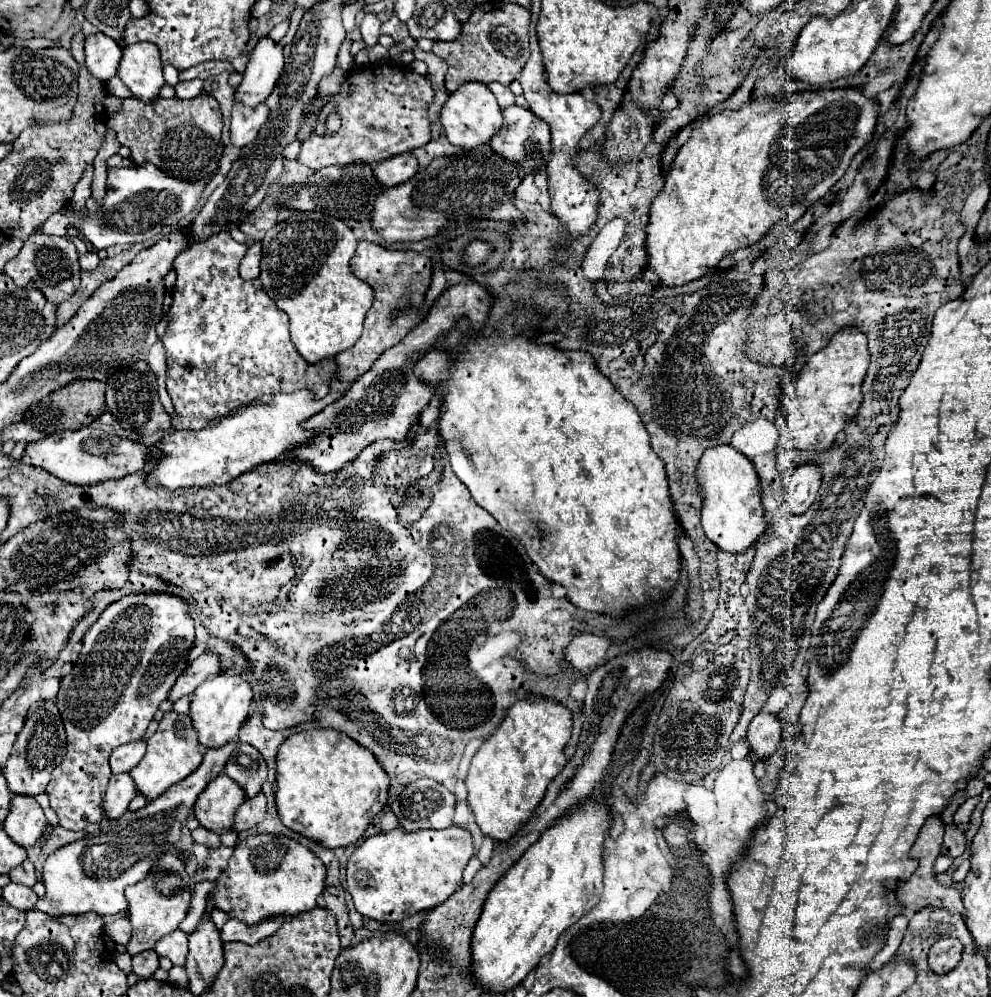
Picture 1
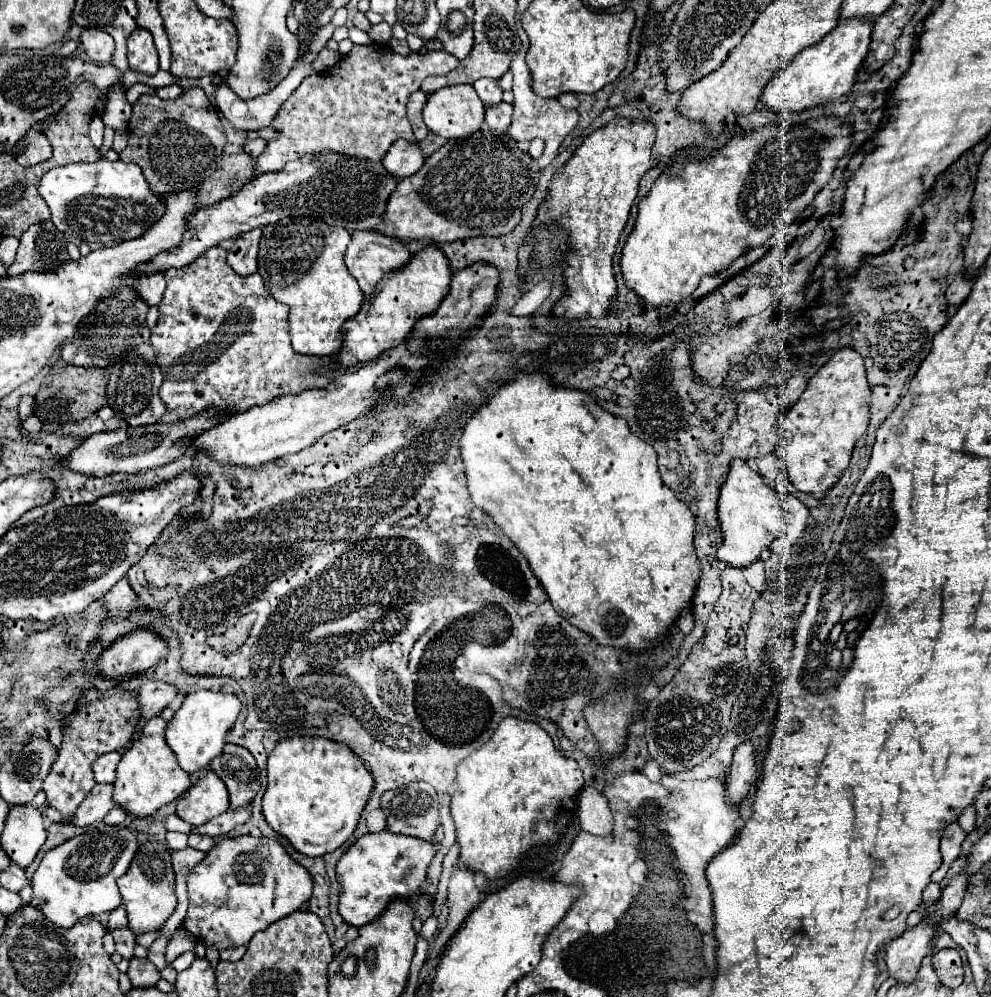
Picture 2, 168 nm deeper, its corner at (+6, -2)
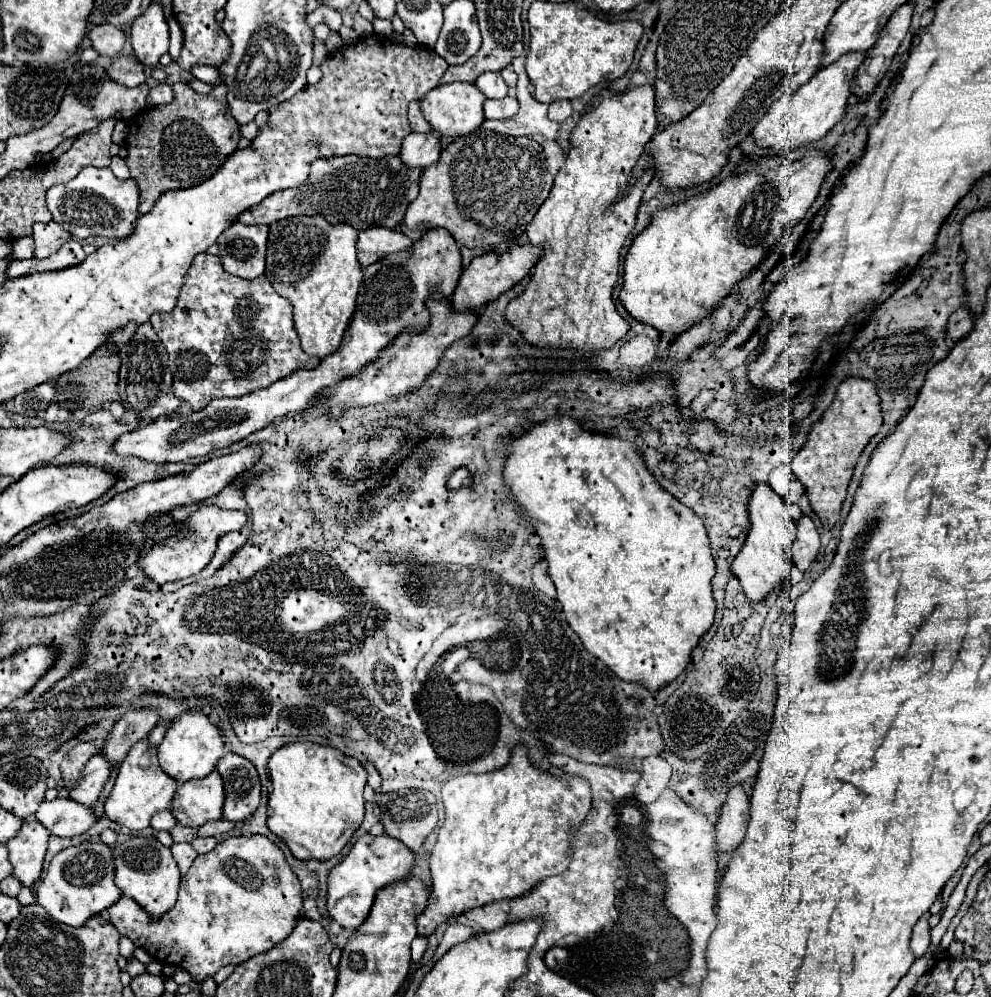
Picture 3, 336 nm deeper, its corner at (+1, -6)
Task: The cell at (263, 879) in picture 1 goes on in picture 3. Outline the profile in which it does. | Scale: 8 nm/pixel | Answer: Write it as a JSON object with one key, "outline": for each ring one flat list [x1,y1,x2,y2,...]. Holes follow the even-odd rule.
{"outline":[[239,835,223,839,213,851,199,855,189,867,185,879,181,881,177,903,167,915,159,917,159,921,151,921,135,901,129,897,121,897,115,905,111,905,109,917,117,931,133,941,135,947,145,949,155,961,163,965,175,965,191,975,195,981,205,981,213,977,225,965,239,965,253,955,267,953,279,941,283,941,293,925,301,917,301,887,295,873,289,869,281,849,271,843,271,839,263,835]]}

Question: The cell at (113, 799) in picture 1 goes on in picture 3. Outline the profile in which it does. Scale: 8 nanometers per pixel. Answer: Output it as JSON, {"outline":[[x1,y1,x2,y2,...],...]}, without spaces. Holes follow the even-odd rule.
{"outline":[[57,797,55,801,43,801,43,805,39,805,35,813,35,819,41,821,41,825,45,825,45,829,57,837,81,835,97,823,91,807,69,801,65,797]]}

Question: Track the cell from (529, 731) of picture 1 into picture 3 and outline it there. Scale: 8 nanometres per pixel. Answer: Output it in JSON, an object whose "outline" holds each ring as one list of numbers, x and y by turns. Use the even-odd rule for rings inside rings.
{"outline":[[517,747,513,751,513,757,511,761,497,769,497,771,491,771,491,773,467,773,467,775,459,775,459,777,453,777,449,779,443,789,441,789,441,799,443,799,443,805,445,805,445,821,437,833,437,843,435,847,431,849,431,857,429,857,429,863,431,863,431,877,433,877,433,891,429,895,429,903,425,907,425,911,417,917,417,935,423,935,423,937,429,937,433,933,437,933,437,929,441,925,445,925,449,919,457,917,457,915,463,915,467,913,469,909,475,909,475,907,483,907,487,903,493,903,493,901,501,901,501,899,515,899,515,897,521,897,525,895,527,891,531,891,541,879,545,877,551,877,551,875,559,875,563,873,567,867,569,867,569,835,585,821,589,809,591,809,591,795,589,795,589,785,587,781,583,781,581,777,553,777,549,773,543,773,539,769,535,769,529,759,527,759,527,751,525,747]]}

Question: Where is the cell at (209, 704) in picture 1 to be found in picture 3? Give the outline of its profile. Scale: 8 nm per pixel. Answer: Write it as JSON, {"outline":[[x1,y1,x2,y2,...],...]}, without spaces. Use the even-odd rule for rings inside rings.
{"outline":[[187,711,169,725,161,745,157,747,157,757,159,757,161,769,167,775,171,775,171,779,185,783,189,779,201,779,201,777,209,775,215,769,217,761,223,757,223,747,225,745,223,745,219,727,213,725,207,715]]}

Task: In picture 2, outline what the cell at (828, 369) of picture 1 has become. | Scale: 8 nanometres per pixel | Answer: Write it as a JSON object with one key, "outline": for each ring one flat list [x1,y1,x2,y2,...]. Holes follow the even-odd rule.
{"outline":[[842,347,816,371,808,381,800,399,788,407,782,427,786,469,798,491,822,497,848,469,852,449,864,435,870,413,870,387,866,383,866,369,862,357]]}

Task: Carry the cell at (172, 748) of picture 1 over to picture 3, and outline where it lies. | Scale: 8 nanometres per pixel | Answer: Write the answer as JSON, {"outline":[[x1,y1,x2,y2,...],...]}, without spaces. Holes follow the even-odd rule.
{"outline":[[147,739,139,741,131,749,131,753,125,757,125,761,119,765,119,769,117,769,113,791,111,791,111,795,105,801,105,817,111,819,113,823,125,825,127,829,141,831,141,829,149,827,149,821,151,821,151,817,155,813,169,809,177,787,179,787,179,783,173,781,159,767,157,747,149,745]]}

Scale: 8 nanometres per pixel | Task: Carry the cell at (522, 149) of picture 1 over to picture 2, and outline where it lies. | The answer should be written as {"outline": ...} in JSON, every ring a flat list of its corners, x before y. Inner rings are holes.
{"outline":[[498,103,486,109,486,125,494,135,508,137,508,127,512,121,512,105]]}

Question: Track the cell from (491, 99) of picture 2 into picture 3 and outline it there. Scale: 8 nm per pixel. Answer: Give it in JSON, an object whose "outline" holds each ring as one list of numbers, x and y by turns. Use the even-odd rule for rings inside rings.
{"outline":[[487,71,487,73,481,73,475,81,475,85,485,93,485,97,489,99,503,99,507,95,507,85,501,77,501,73,495,73,495,71]]}

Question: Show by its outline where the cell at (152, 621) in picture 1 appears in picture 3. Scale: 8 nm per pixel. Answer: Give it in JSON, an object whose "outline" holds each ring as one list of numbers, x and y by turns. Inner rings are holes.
{"outline":[[79,743,77,747,73,747,69,751,69,755,63,759,61,763,61,773,63,773,63,789,69,791,77,779,79,779,79,773,83,769,83,765,93,757,93,755,99,755,101,753,101,743]]}

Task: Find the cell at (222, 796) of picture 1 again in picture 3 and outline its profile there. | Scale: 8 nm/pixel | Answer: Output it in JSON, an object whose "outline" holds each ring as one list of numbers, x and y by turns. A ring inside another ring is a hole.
{"outline":[[211,771,207,777,201,779,191,779,187,783,183,783,177,791,175,797,171,801,171,813,175,815,175,819,185,825,185,827,201,827,207,821,217,821,221,817,223,811,223,781,221,775,217,771]]}

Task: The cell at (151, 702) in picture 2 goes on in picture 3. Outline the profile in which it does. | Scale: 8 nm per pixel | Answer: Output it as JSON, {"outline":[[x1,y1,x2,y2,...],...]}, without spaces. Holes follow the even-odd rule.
{"outline":[[139,709,139,711,127,711,125,717,115,725,111,735,103,743,103,757,115,769,123,757,127,757,129,749,137,743,143,741,151,729,157,725,157,713,149,709]]}

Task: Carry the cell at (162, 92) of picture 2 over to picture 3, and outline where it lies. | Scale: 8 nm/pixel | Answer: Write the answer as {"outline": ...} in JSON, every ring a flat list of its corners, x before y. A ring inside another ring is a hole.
{"outline":[[159,83,159,85,155,85,151,89,151,93,147,97,147,107,151,107,151,105,163,105,163,103,169,103,169,101,173,101,171,87,167,83]]}

